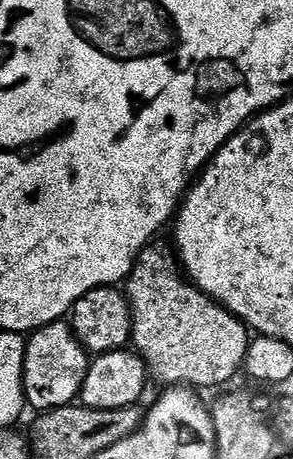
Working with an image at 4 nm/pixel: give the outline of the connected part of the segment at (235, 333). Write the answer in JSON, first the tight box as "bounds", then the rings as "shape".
{"bounds":[126,245,250,390],"shape":[[[155,245],[142,250],[126,278],[132,315],[131,344],[135,352],[148,366],[149,374],[155,380],[157,377],[165,381],[165,386],[204,390],[211,385],[226,384],[236,372],[243,370],[250,340],[248,326],[196,288],[182,272],[177,258]]]}

